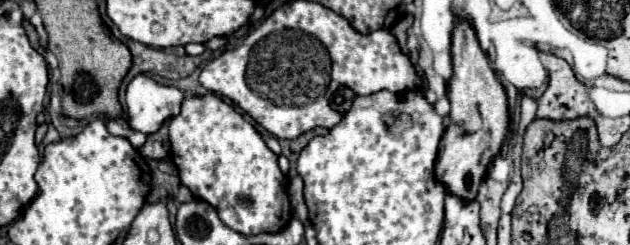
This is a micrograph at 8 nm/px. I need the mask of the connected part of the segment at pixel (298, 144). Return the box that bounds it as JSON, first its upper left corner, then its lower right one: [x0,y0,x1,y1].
[290,128,328,152]

